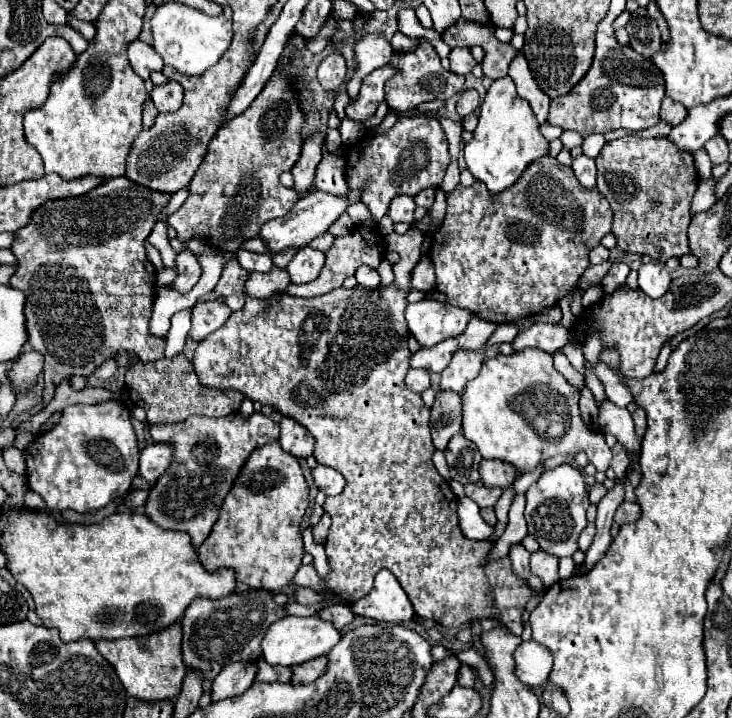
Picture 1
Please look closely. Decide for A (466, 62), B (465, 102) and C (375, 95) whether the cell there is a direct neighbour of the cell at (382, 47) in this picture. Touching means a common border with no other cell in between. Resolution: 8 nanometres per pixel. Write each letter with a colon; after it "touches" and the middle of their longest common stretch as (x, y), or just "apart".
A: apart
B: apart
C: touches (364, 77)

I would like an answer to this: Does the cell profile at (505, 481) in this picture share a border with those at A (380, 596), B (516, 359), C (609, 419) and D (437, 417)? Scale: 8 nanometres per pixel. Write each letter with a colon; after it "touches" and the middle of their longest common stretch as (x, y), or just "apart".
A: apart
B: touches (501, 460)
C: apart
D: apart

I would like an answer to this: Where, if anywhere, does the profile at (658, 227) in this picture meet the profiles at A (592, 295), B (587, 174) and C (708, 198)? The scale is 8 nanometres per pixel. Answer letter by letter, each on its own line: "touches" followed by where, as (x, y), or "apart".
A: apart
B: touches (596, 172)
C: touches (691, 199)

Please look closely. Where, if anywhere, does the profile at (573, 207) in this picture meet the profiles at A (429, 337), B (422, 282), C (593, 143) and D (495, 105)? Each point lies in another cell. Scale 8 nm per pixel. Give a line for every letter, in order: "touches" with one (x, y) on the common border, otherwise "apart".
A: touches (460, 307)
B: touches (433, 269)
C: apart
D: touches (513, 182)

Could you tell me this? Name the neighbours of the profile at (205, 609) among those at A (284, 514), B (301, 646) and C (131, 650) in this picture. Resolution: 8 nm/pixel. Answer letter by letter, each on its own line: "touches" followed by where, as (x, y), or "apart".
A: touches (261, 589)
B: touches (265, 632)
C: touches (180, 648)

